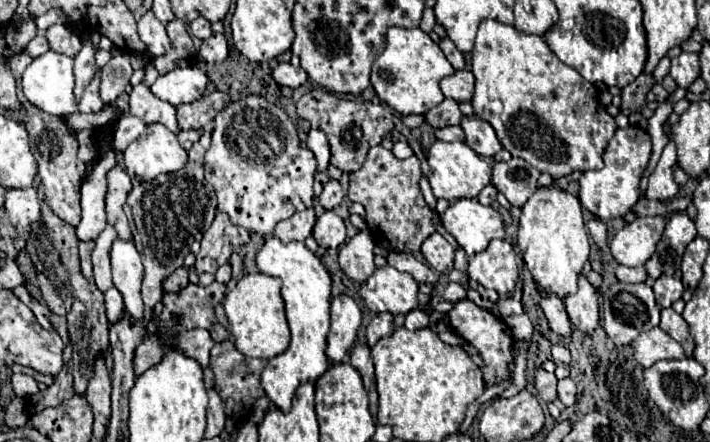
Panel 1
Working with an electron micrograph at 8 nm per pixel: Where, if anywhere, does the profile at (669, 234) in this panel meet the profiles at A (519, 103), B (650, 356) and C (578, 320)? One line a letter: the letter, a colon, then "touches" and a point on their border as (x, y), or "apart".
A: apart
B: apart
C: apart

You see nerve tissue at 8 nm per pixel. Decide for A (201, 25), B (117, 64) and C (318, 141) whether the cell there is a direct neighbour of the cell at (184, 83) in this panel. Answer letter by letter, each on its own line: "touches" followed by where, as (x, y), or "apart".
A: apart
B: apart
C: apart

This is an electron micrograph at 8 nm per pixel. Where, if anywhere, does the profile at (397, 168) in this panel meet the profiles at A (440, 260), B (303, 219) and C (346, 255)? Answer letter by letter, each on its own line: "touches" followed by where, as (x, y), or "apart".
A: touches (422, 243)
B: apart
C: touches (372, 238)

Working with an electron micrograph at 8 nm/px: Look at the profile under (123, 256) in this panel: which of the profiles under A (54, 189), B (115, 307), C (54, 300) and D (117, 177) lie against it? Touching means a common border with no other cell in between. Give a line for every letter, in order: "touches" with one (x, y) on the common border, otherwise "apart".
A: apart
B: touches (121, 297)
C: apart
D: touches (123, 239)

